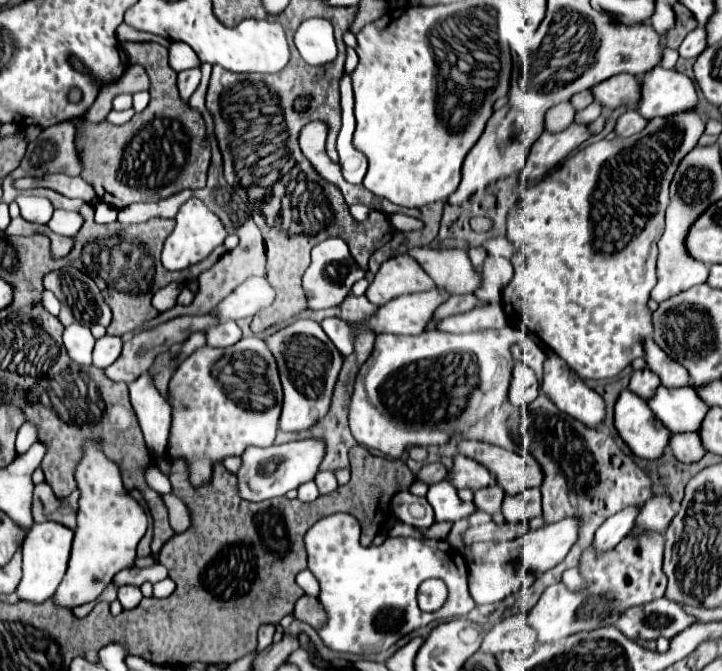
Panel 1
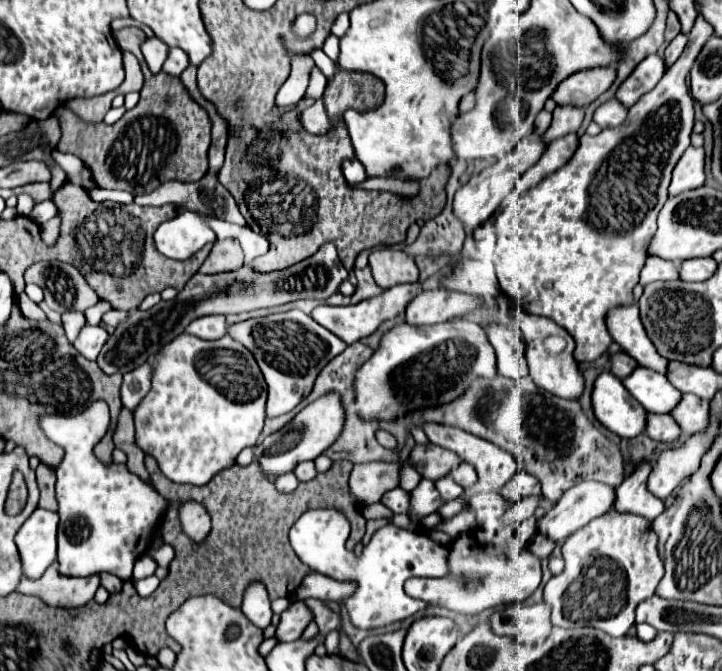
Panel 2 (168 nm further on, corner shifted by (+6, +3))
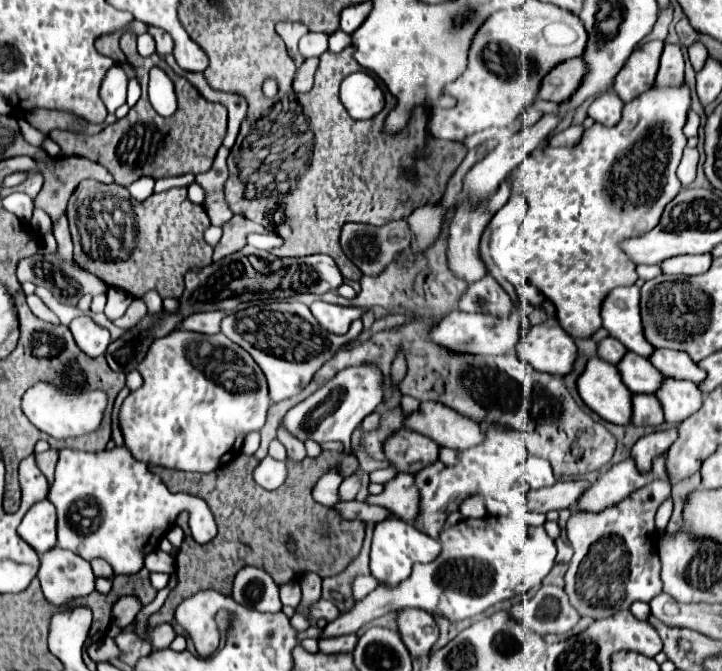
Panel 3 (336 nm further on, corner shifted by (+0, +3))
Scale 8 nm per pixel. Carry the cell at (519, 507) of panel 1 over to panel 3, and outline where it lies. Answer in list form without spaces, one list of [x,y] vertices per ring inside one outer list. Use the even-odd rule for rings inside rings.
[[[530,456],[526,462],[526,472],[524,472],[526,482],[530,484],[532,490],[542,488],[542,486],[552,486],[556,480],[552,476],[552,468],[546,460],[540,460],[536,456]]]

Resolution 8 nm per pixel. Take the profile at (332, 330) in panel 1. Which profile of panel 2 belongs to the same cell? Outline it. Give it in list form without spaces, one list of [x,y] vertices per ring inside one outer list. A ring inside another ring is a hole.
[[[414,282],[414,284],[398,284],[398,286],[388,288],[388,290],[382,292],[380,296],[362,300],[362,302],[358,302],[358,304],[354,304],[354,306],[352,306],[352,304],[350,304],[350,306],[326,306],[326,304],[316,306],[310,316],[312,316],[318,324],[322,324],[324,328],[328,328],[332,334],[336,334],[338,338],[342,338],[346,344],[354,344],[354,342],[358,342],[360,338],[370,336],[384,320],[390,320],[390,318],[394,318],[396,314],[404,312],[406,306],[410,304],[410,300],[412,300],[414,296],[418,296],[420,292],[422,292],[422,290],[420,290],[420,284],[418,284],[418,282]]]

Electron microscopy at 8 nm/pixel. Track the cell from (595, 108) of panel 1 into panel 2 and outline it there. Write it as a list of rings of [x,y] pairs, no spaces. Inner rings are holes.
[[[556,106],[554,110],[554,120],[550,124],[550,128],[542,134],[542,140],[548,144],[560,136],[566,136],[570,132],[576,132],[582,124],[584,112],[582,108],[576,106]]]

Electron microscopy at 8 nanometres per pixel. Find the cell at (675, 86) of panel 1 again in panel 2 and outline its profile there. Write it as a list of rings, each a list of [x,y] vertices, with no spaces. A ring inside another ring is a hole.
[[[650,54],[646,56],[636,68],[634,72],[620,84],[618,92],[616,92],[616,98],[626,106],[630,108],[642,94],[646,94],[646,90],[652,90],[662,74],[664,74],[666,66],[664,66],[664,60],[658,56],[658,54]]]

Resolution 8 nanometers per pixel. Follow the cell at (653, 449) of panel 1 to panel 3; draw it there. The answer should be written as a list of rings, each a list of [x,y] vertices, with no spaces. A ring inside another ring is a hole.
[[[590,358],[584,374],[578,378],[578,390],[584,404],[606,422],[618,426],[626,426],[632,422],[632,392],[624,386],[624,382],[620,382],[620,372],[610,362],[604,362],[602,358]]]

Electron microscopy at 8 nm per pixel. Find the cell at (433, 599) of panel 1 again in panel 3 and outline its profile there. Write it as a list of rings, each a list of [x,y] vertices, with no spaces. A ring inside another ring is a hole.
[[[484,516],[478,520],[460,520],[454,526],[444,526],[440,532],[442,554],[430,564],[416,564],[412,576],[400,586],[378,586],[362,602],[336,620],[328,622],[318,638],[336,638],[358,632],[366,622],[394,610],[420,608],[430,614],[446,616],[448,620],[464,620],[482,614],[490,606],[524,594],[542,584],[544,576],[554,566],[556,546],[542,526],[532,528],[522,520]]]

